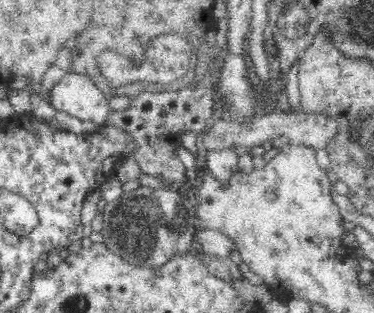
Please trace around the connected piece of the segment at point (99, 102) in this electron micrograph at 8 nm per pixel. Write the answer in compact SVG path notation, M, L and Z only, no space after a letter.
M67 72L50 90L50 104L80 120L102 126L112 111L106 96L86 75Z

